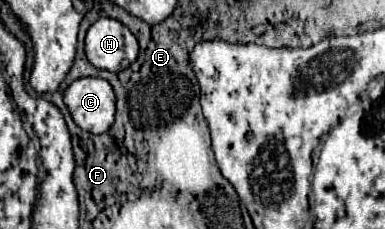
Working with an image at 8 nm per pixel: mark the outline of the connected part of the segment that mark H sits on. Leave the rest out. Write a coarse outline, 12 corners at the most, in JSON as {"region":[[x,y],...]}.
{"region":[[102,17],[86,33],[94,67],[118,73],[138,59],[138,41]]}

